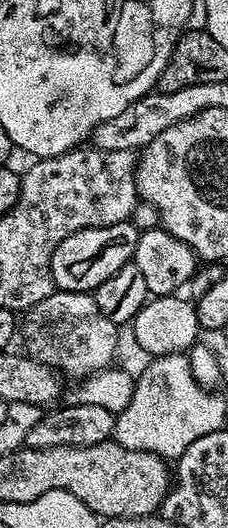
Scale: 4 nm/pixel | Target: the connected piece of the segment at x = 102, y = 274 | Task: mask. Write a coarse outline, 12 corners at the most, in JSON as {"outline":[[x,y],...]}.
{"outline":[[131,220],[58,243],[52,284],[92,293],[132,261]]}

